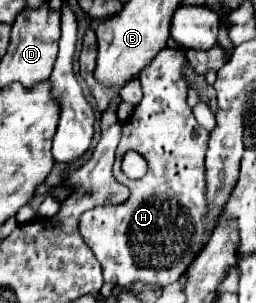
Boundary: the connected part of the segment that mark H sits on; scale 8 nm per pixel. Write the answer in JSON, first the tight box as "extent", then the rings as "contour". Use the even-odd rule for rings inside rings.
{"extent":[80,48,208,286],"contour":[[[164,48],[154,56],[154,62],[142,70],[140,82],[144,98],[124,124],[114,162],[114,178],[126,184],[132,196],[122,206],[92,208],[84,212],[80,220],[82,238],[102,264],[106,282],[118,286],[128,286],[136,280],[168,286],[186,272],[194,254],[198,254],[206,242],[202,220],[206,216],[204,156],[208,132],[196,122],[186,104],[188,86],[182,76],[184,64],[184,52]],[[130,150],[142,154],[148,162],[148,172],[140,180],[130,180],[120,170],[122,158]]]}

